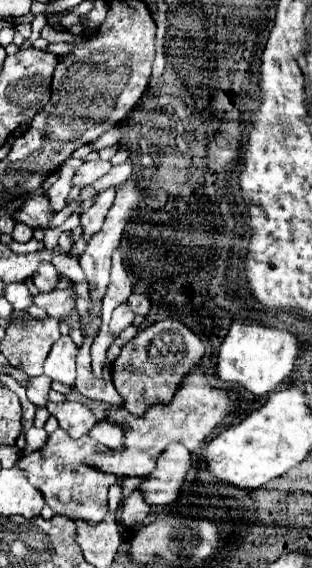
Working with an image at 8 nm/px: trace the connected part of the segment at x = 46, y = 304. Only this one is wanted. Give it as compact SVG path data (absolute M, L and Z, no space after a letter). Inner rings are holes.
M57 288L51 294L37 294L33 298L35 306L41 306L47 310L47 314L51 318L67 318L71 314L71 310L75 310L75 290L73 288Z

